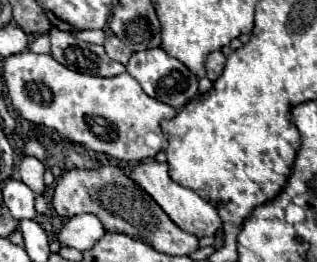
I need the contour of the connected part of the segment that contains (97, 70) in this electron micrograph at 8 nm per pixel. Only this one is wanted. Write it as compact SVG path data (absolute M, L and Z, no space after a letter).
M58 28L50 30L50 38L52 38L52 56L62 66L74 72L92 76L116 76L126 70L120 62L108 58L104 46L76 40L70 32L62 32Z

